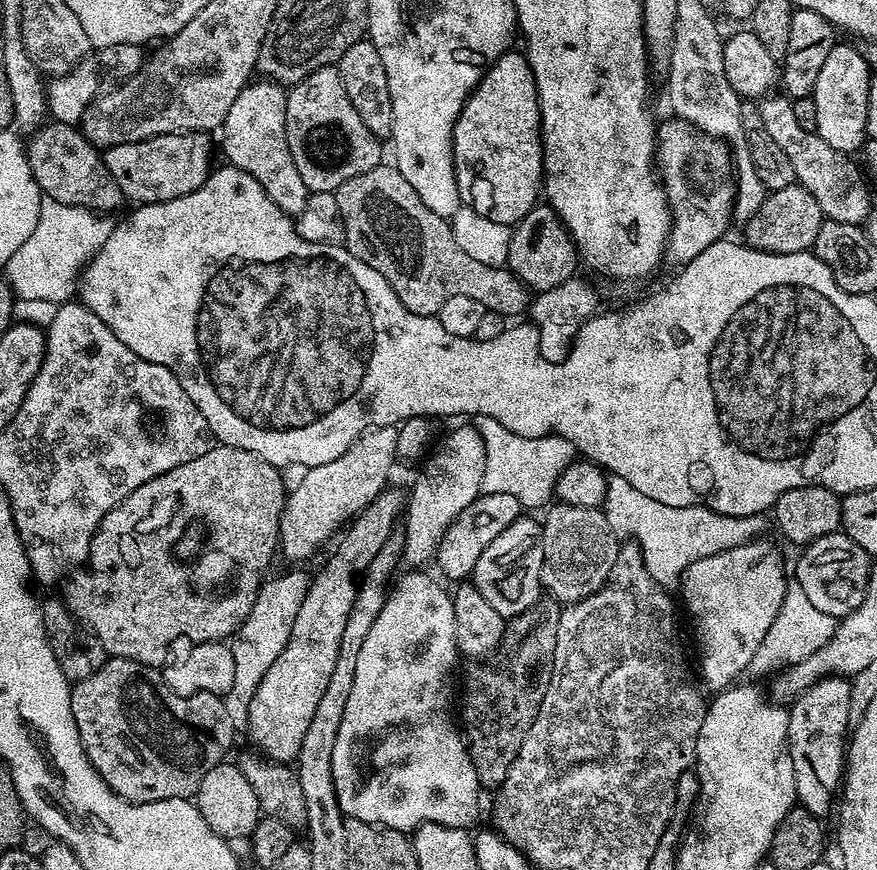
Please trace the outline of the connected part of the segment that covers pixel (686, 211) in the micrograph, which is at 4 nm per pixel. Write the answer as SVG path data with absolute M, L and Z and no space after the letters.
M668 118L656 133L656 166L672 211L666 256L683 266L727 233L728 219L734 216L734 156L725 141L698 131L685 120Z

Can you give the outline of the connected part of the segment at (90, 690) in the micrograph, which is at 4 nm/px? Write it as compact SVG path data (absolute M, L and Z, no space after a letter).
M113 656L105 659L104 664L98 670L94 670L94 674L90 674L90 678L82 678L75 681L71 685L71 689L70 706L72 707L72 717L74 718L74 726L78 726L78 738L86 750L86 758L90 758L94 770L98 770L98 774L106 782L106 786L110 786L110 790L114 790L114 794L118 794L123 800L128 801L129 804L162 802L170 798L187 800L195 797L199 790L199 784L206 774L209 774L210 770L214 769L214 766L218 766L227 757L224 755L232 748L234 729L230 722L230 714L226 714L226 706L223 699L209 692L199 692L189 696L174 694L174 690L170 690L166 686L163 675L153 665L139 664L133 660Z

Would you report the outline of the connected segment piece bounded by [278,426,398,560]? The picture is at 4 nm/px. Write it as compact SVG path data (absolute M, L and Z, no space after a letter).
M395 427L369 428L352 443L346 454L342 454L342 458L307 469L293 488L291 485L280 515L278 548L282 556L284 552L288 560L310 559L332 535L335 537L356 513L383 492L389 483L388 471L398 460L397 446L398 431Z

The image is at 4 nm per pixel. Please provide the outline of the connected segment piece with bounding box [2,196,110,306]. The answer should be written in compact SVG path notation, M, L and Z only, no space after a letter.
M44 196L42 210L38 214L38 226L34 226L34 234L10 258L10 262L3 265L2 276L12 288L13 296L42 296L46 302L54 302L57 306L75 297L78 292L78 281L81 269L92 259L92 256L106 242L110 231L109 217L90 208L82 206L68 206L66 202L58 202L54 198Z

